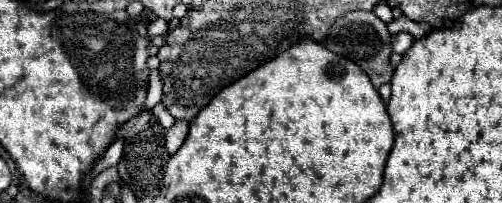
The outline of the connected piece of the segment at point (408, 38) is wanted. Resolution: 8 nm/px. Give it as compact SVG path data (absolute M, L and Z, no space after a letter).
M406 31L392 35L392 49L394 49L394 53L404 53L412 43L414 43L414 37L410 33L406 33Z

